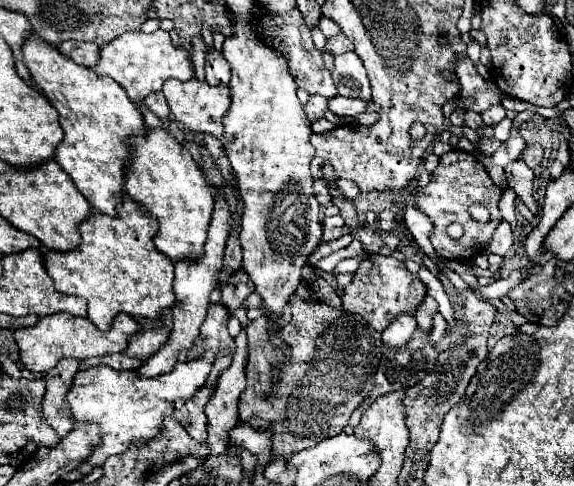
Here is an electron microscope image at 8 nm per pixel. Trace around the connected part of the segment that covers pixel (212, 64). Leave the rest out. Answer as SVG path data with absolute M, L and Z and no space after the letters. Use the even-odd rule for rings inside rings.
M209 49L207 57L205 57L205 75L207 75L207 83L217 87L217 85L229 85L229 77L231 77L231 67L227 65L225 57L215 51Z

